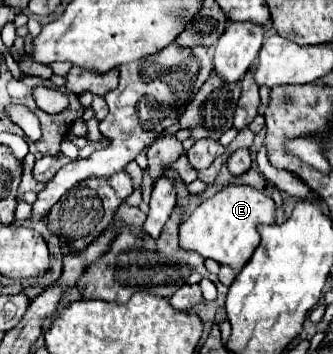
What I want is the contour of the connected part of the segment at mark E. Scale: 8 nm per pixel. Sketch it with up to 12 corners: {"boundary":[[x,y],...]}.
{"boundary":[[229,184],[191,212],[179,244],[239,272],[275,204]]}

